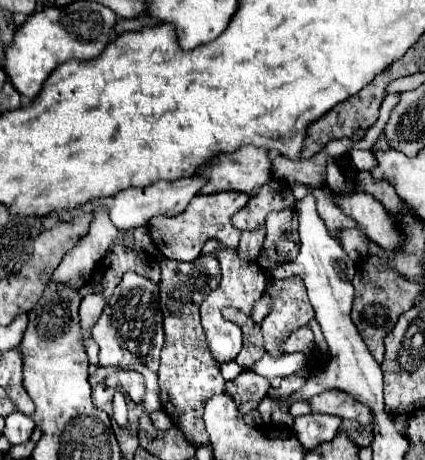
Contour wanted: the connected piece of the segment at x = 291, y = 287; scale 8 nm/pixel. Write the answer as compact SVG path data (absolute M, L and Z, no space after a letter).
M291 276L287 280L271 278L265 290L273 300L271 314L261 322L265 352L269 356L283 356L283 340L289 334L313 318L313 308L307 300L307 290L299 276Z

